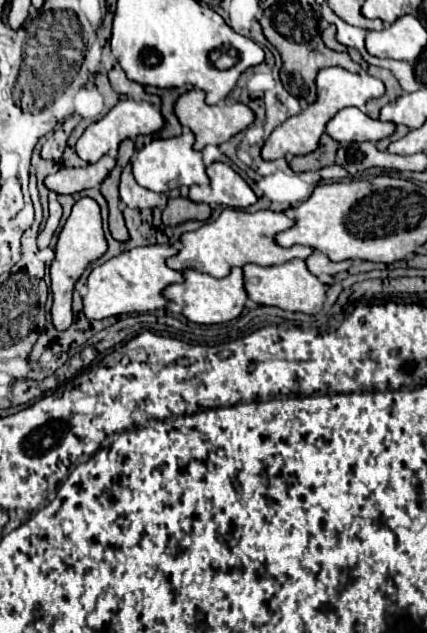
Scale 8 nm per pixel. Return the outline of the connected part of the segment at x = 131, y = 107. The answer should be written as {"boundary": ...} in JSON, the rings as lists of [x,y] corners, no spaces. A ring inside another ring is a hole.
{"boundary":[[[124,99],[120,101],[118,105],[114,105],[106,117],[102,117],[100,121],[92,123],[84,133],[82,137],[78,139],[76,143],[76,153],[80,159],[84,159],[86,163],[96,163],[102,155],[108,155],[108,153],[114,153],[118,149],[118,145],[124,141],[124,139],[134,139],[138,135],[150,135],[150,133],[156,133],[160,131],[164,125],[164,117],[162,113],[152,107],[150,103],[146,101],[134,101],[134,99]]]}

